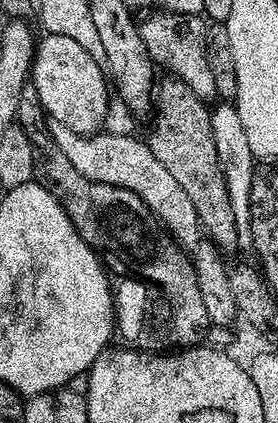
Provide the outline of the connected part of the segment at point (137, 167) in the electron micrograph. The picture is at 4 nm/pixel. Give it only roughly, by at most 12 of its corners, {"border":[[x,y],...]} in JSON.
{"border":[[51,121],[85,179],[133,191],[184,251],[197,248],[193,202],[146,140],[84,135]]}

